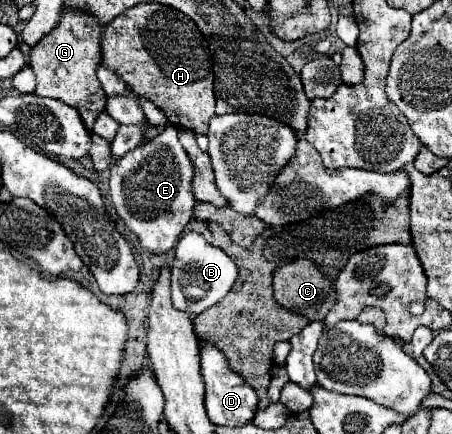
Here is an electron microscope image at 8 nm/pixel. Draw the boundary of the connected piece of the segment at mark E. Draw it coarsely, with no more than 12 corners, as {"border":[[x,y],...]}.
{"border":[[168,126],[110,168],[118,216],[164,254],[192,220],[194,166]]}

